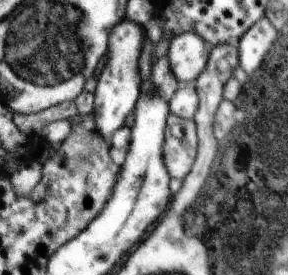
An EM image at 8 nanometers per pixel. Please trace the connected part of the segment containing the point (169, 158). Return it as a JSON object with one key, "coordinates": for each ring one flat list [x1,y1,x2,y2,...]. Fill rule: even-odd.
{"coordinates":[[168,114,161,150,166,171,172,178,183,180,195,163,196,147,200,143,200,137,196,137,196,126,194,119]]}

